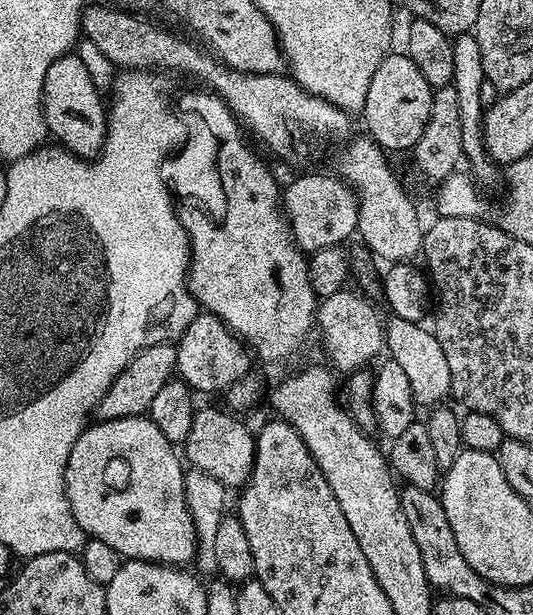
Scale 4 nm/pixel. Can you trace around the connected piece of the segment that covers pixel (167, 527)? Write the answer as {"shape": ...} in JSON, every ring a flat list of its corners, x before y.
{"shape":[[148,415,86,424,84,431,79,435,79,439,75,439,75,447,71,447,71,455,67,455,67,463,65,464,65,494,69,500,71,511,75,515,75,523,79,523,82,534,86,538,107,543,108,546,113,547,118,552,122,559,154,561,160,565,176,565,178,567,188,566,188,561,190,564,197,555,197,532,193,526,193,520,189,514,187,499,185,498,183,461,178,450,176,453,173,449,176,449,174,442,169,441,167,435,163,435,163,431,159,431,159,427,155,427,155,423]]}

